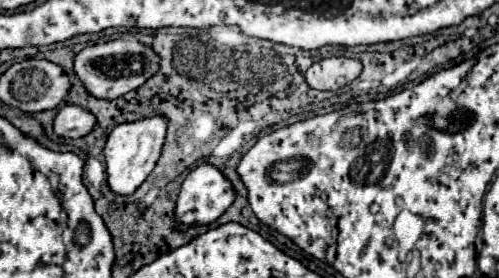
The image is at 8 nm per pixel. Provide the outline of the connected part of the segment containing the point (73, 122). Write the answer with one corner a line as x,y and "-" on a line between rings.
63,106
55,118
55,134
63,138
81,138
93,132
97,118
81,106

